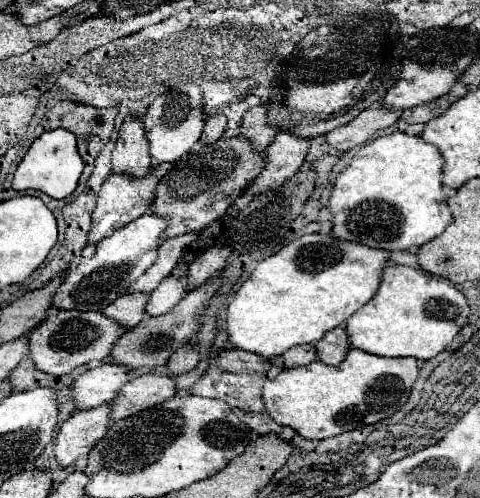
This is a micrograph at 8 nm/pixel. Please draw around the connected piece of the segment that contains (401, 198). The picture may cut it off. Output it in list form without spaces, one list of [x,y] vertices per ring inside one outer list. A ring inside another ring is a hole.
[[[393,132],[383,138],[375,138],[361,146],[353,156],[351,164],[337,176],[333,194],[329,198],[329,212],[333,216],[331,236],[343,242],[367,244],[369,248],[381,250],[413,250],[439,236],[451,222],[451,212],[445,202],[441,184],[443,158],[433,144],[423,142],[419,136],[407,136]]]

